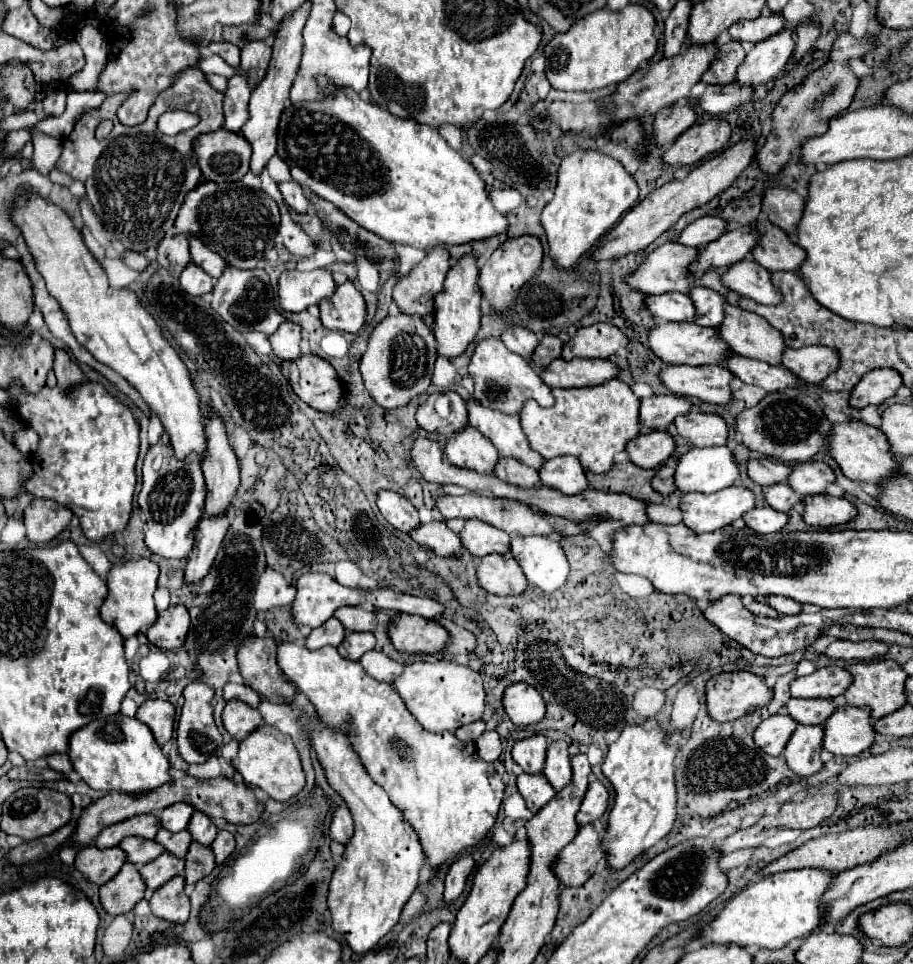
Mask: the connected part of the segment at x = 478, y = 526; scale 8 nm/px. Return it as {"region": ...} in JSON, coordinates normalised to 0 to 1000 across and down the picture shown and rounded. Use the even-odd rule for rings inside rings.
{"region":[[[510,539],[504,558],[508,562],[508,568],[519,577],[559,573],[559,556],[552,550],[545,550],[528,539]]]}

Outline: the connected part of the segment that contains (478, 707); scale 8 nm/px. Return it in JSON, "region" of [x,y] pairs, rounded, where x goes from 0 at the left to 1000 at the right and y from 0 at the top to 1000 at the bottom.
{"region":[[[478,685],[447,689],[440,701],[432,707],[432,714],[440,722],[453,745],[471,759],[497,759],[508,751],[526,747],[530,739],[532,720],[528,712],[528,699],[499,687]]]}

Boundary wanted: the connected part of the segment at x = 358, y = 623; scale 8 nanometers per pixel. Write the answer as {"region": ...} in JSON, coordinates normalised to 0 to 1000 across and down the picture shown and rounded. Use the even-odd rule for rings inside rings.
{"region":[[[375,629],[366,637],[381,656],[410,656],[412,654],[412,635],[396,629]]]}

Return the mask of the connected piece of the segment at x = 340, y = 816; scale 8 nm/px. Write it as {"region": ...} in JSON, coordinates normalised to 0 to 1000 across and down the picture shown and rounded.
{"region":[[[375,836],[375,838],[368,840],[368,844],[366,844],[366,849],[364,849],[361,867],[364,867],[364,871],[368,871],[368,873],[372,873],[372,876],[379,878],[379,876],[383,873],[386,865],[388,865],[386,844],[383,844],[383,840],[381,840],[379,836]]]}

